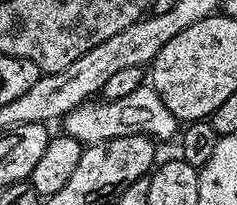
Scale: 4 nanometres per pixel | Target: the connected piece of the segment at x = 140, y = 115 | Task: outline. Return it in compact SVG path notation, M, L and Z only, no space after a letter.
M142 85L135 93L127 93L127 97L119 97L119 101L86 101L80 103L74 111L65 115L63 120L64 134L75 137L83 145L111 141L115 137L131 137L147 135L154 141L169 139L178 134L179 120L173 116L171 109L163 105L152 86Z

